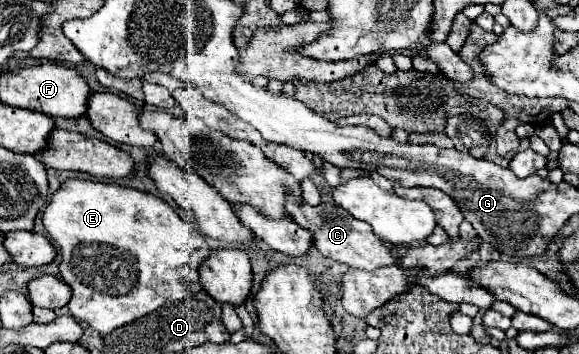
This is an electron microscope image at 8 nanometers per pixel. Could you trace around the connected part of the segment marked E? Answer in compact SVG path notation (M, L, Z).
M72 178L54 192L42 214L42 222L62 256L58 266L60 278L72 288L72 298L68 302L70 314L98 330L104 338L118 326L130 324L168 302L182 300L188 290L202 290L198 268L204 258L210 256L210 246L204 236L184 222L166 200L150 192L112 182Z

